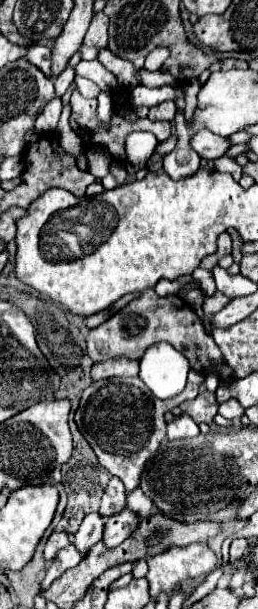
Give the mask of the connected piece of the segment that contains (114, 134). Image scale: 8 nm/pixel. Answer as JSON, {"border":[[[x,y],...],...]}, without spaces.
{"border":[[[77,89],[71,95],[70,104],[72,114],[69,118],[69,124],[71,124],[73,132],[83,140],[85,148],[105,146],[105,148],[109,150],[109,154],[111,154],[113,158],[117,158],[117,160],[125,160],[125,140],[121,140],[121,138],[125,138],[129,132],[149,130],[149,132],[153,132],[153,134],[157,136],[157,140],[167,140],[167,138],[171,136],[171,124],[169,124],[169,122],[149,122],[149,118],[141,118],[141,120],[137,118],[135,122],[127,120],[127,118],[123,116],[123,112],[121,112],[121,108],[125,108],[125,106],[123,106],[123,94],[115,94],[115,98],[113,98],[115,108],[113,108],[113,114],[111,114],[109,124],[101,124],[101,122],[97,120],[97,100],[85,100],[85,97],[81,96]]]}

